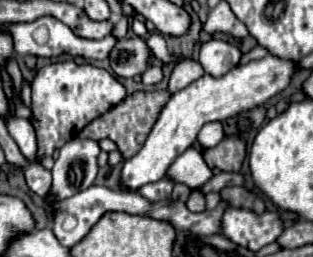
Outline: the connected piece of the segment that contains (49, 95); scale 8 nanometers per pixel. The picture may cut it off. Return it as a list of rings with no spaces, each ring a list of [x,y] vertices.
[[[72,60],[52,62],[36,70],[32,80],[32,106],[30,122],[36,130],[38,160],[50,156],[54,150],[72,140],[86,124],[102,116],[106,110],[126,98],[124,86],[104,68],[94,64],[76,64]]]

